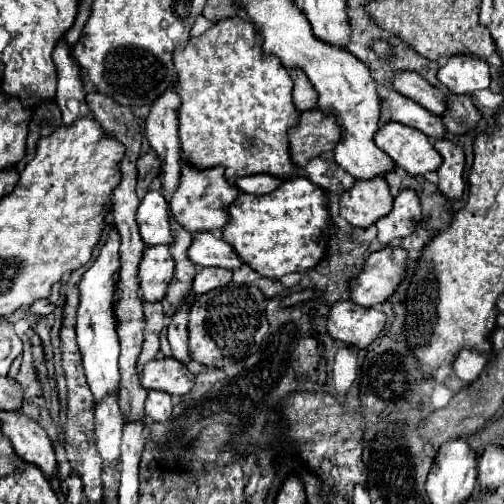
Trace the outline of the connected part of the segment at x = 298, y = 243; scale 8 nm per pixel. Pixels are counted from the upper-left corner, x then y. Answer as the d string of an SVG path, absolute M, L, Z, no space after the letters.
M269 174L237 178L235 186L247 194L239 194L229 206L229 218L223 226L223 240L233 246L235 254L239 254L251 270L273 280L279 280L289 272L315 268L325 258L331 228L327 196L319 186L309 182L305 176L281 182L283 180Z

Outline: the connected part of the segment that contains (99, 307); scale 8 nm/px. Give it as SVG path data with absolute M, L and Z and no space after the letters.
M113 228L109 234L107 244L101 248L99 258L93 266L83 274L79 282L81 304L77 310L77 342L83 356L83 366L87 374L89 388L99 402L109 392L117 392L119 386L119 338L115 332L115 318L113 318L113 296L115 296L115 272L119 270L119 234Z

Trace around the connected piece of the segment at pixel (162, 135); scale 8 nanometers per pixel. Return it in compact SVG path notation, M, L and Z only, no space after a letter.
M171 84L153 104L151 114L145 122L145 136L151 148L157 152L163 162L163 170L159 174L161 184L165 188L165 198L179 184L181 172L181 142L179 142L179 106L181 98Z

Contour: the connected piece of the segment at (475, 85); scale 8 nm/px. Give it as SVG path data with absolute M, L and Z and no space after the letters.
M451 56L439 68L437 80L453 94L473 94L489 88L489 64L475 56Z

